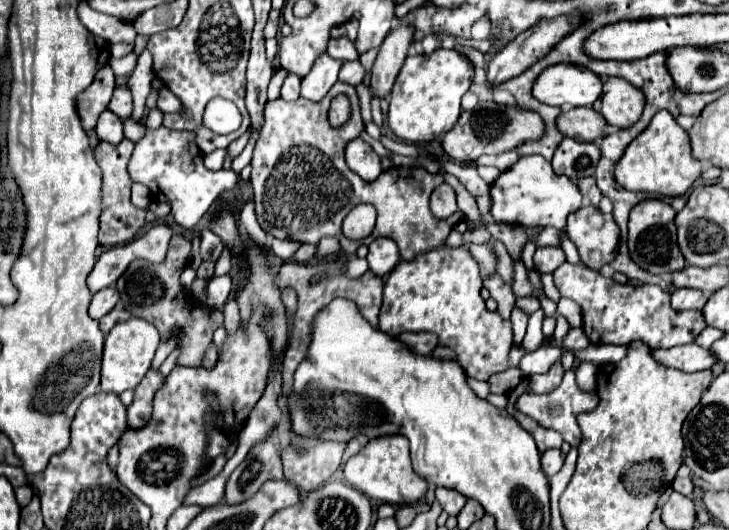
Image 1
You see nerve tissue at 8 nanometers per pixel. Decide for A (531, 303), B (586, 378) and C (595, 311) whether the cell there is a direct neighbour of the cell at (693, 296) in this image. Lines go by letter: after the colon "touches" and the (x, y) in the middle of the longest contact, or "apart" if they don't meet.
A: apart
B: apart
C: touches (680, 310)

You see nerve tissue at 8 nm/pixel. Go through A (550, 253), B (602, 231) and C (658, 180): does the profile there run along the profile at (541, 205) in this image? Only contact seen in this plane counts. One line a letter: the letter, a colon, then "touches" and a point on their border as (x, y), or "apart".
A: apart
B: touches (570, 214)
C: apart

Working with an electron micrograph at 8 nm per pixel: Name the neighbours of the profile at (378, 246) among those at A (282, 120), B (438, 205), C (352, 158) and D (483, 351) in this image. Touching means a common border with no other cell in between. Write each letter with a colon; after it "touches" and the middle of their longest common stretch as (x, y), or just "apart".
A: touches (392, 241)
B: apart
C: apart
D: touches (393, 269)

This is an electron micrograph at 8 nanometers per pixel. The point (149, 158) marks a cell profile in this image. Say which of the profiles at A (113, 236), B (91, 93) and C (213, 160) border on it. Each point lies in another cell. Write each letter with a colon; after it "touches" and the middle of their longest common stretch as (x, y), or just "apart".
A: touches (128, 163)
B: apart
C: touches (208, 168)

